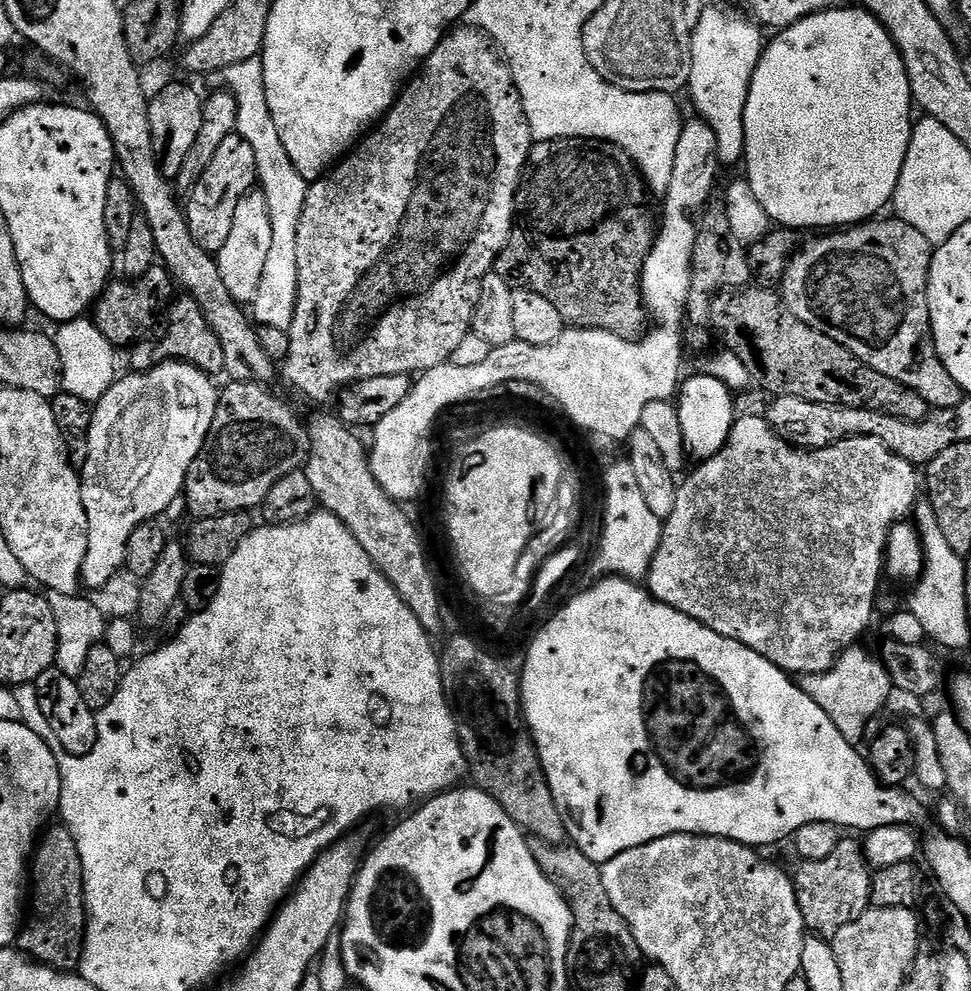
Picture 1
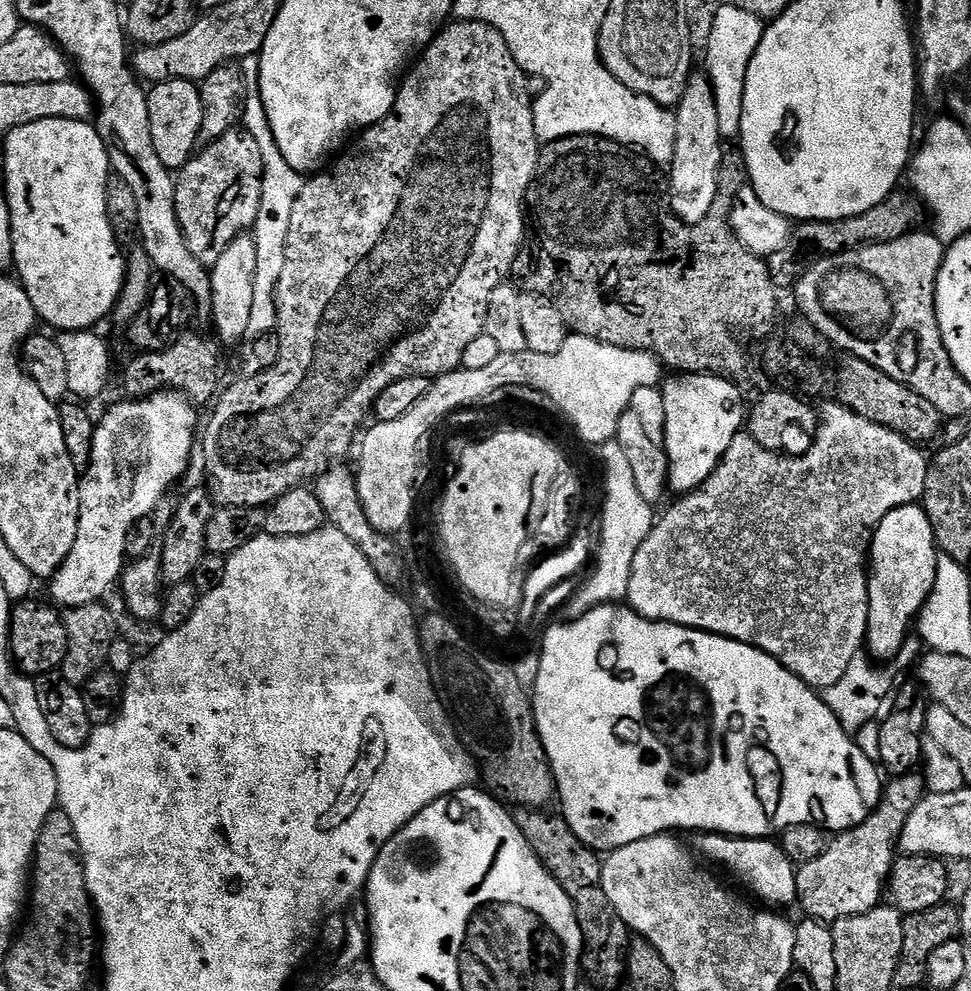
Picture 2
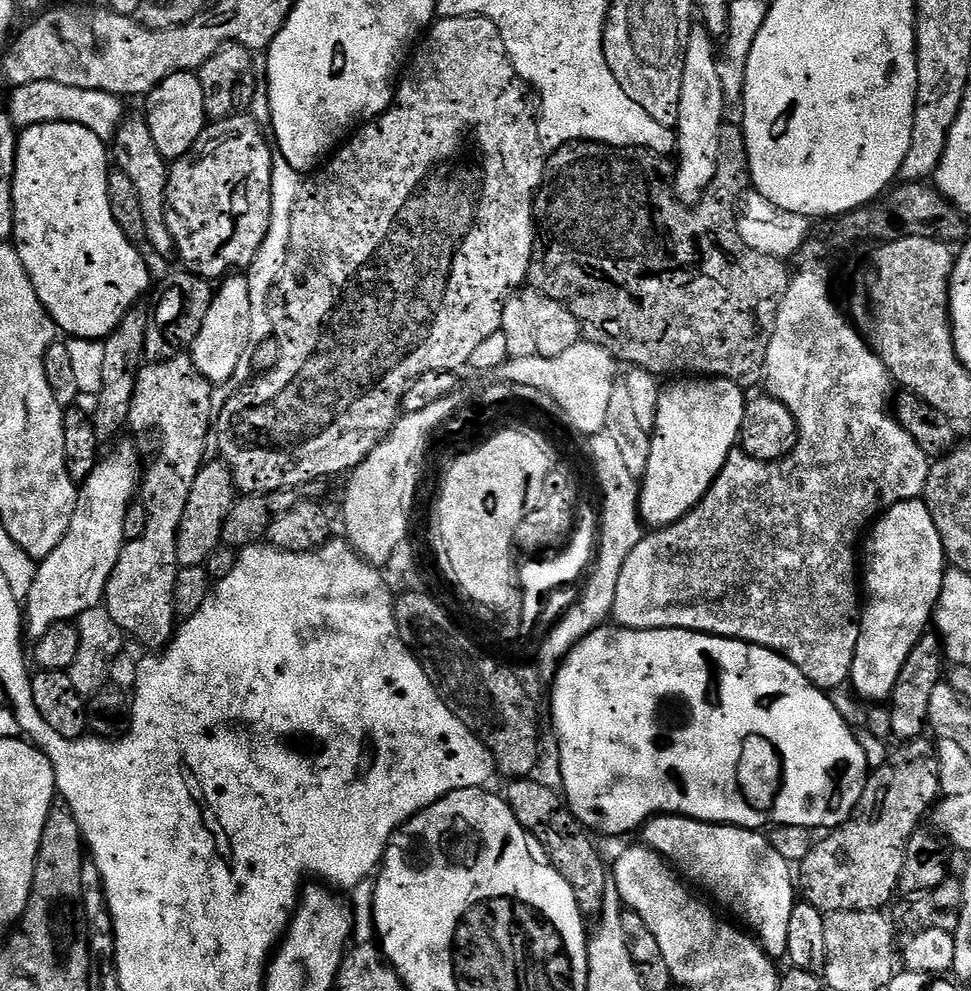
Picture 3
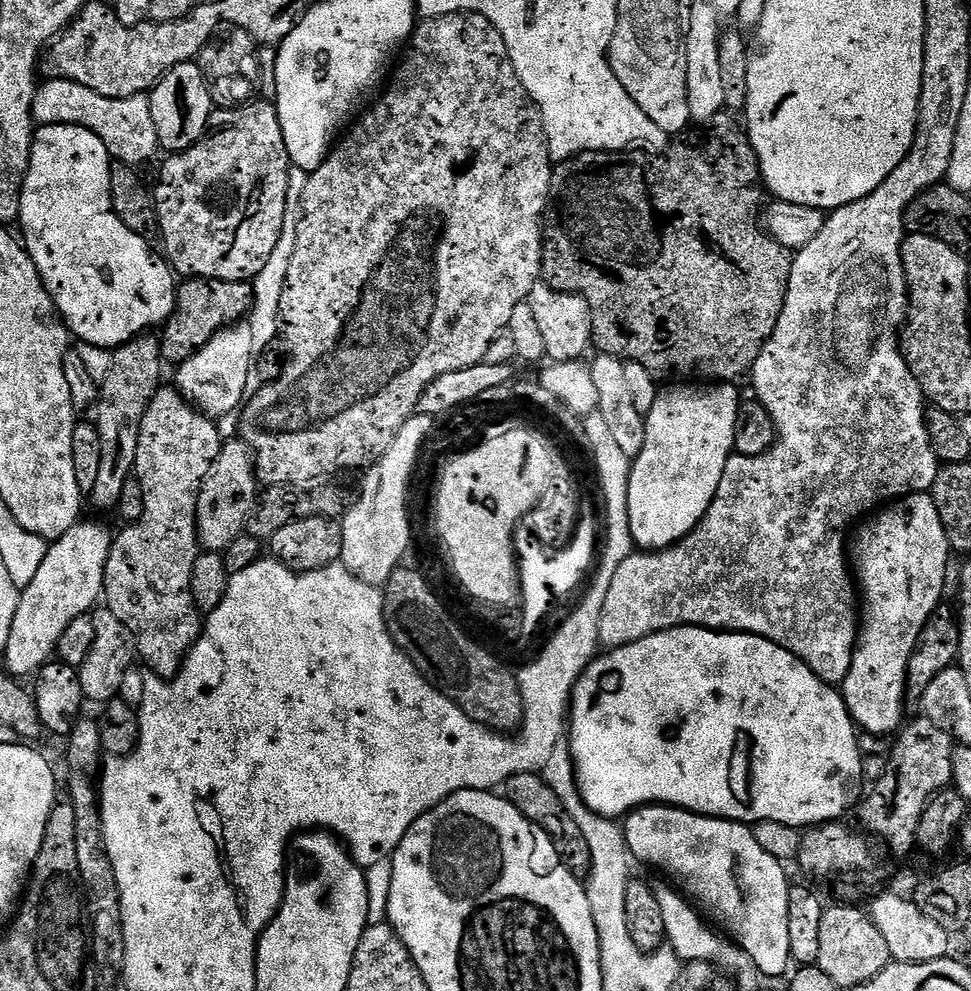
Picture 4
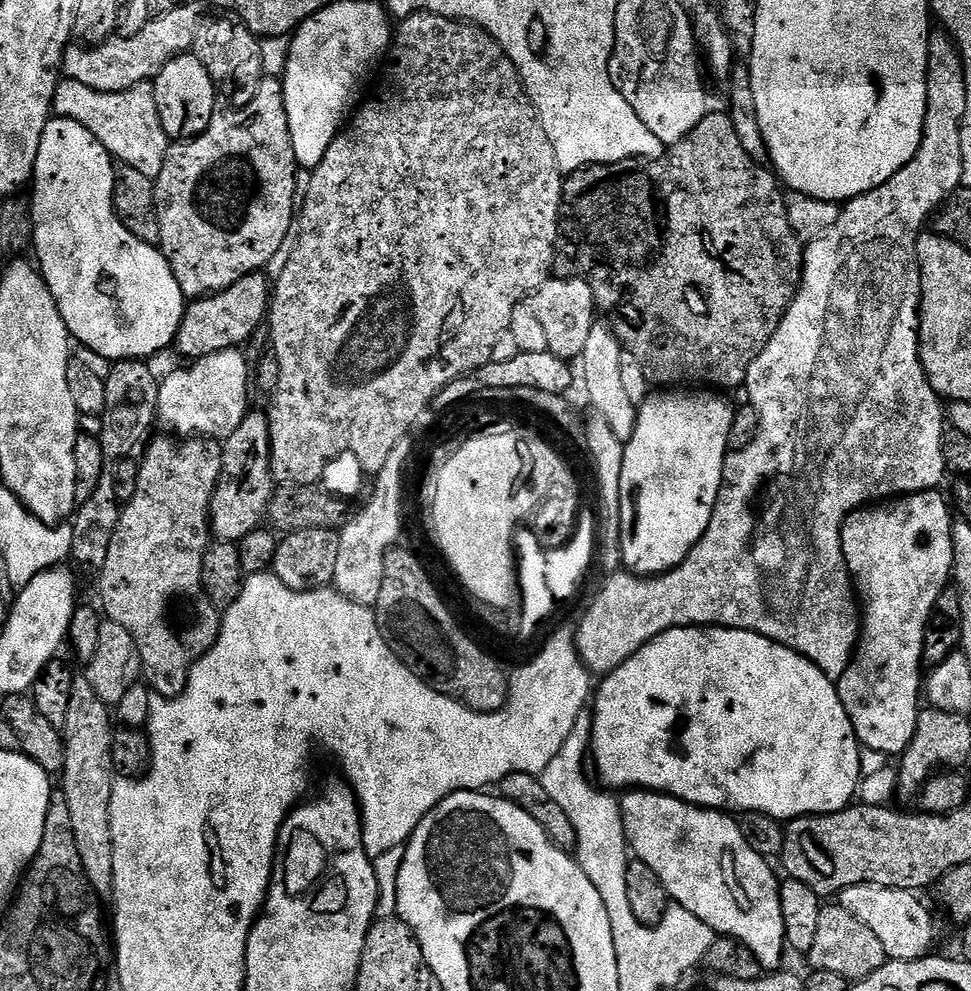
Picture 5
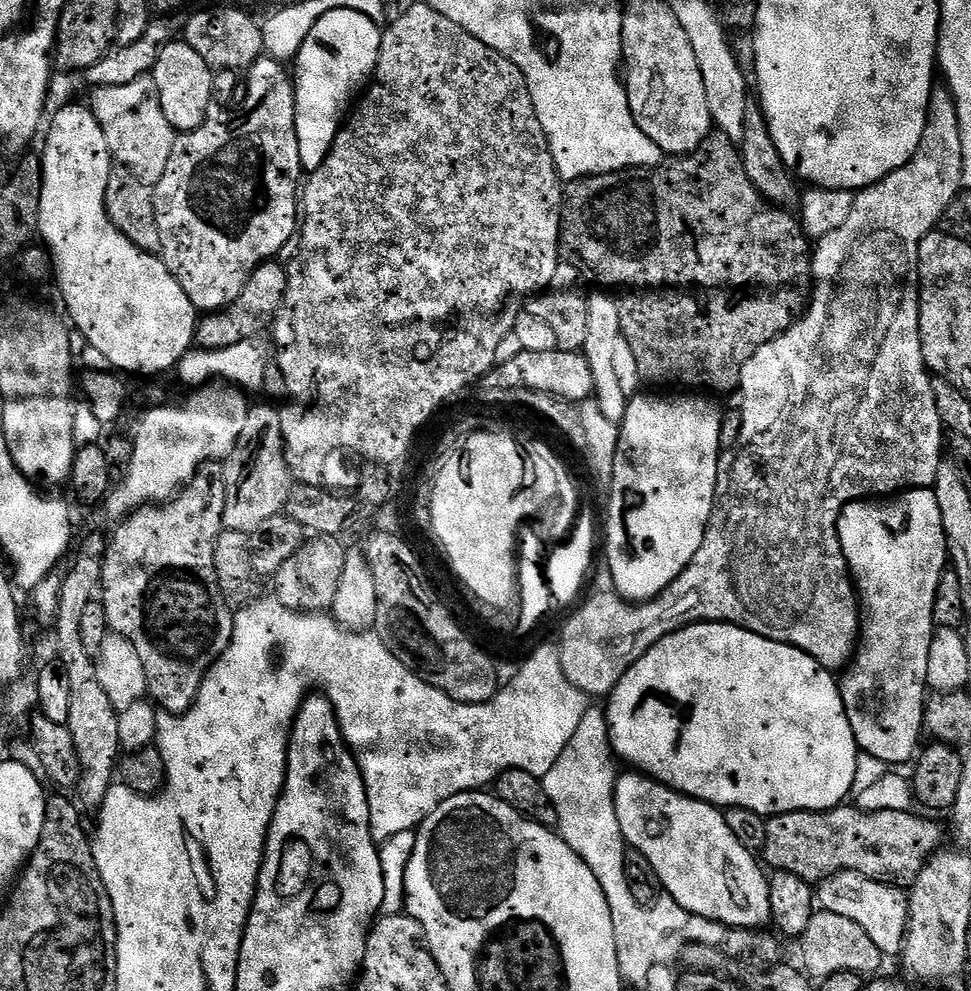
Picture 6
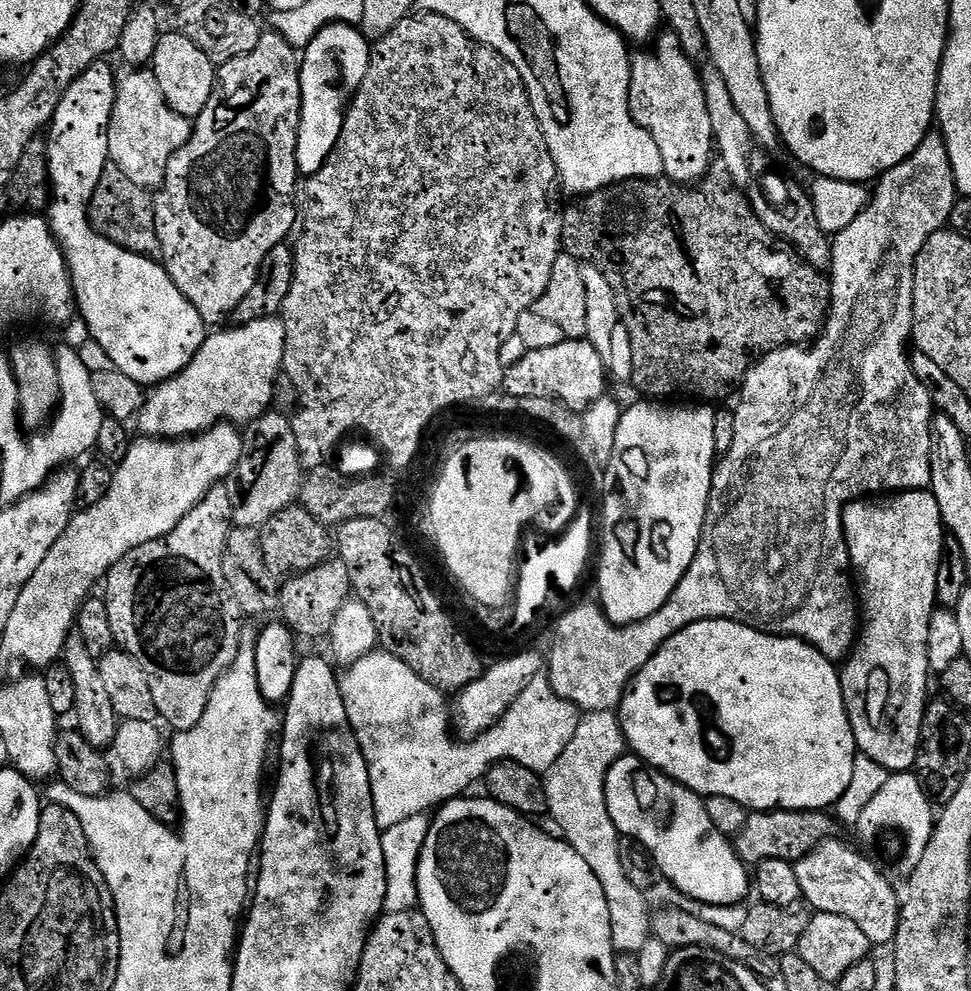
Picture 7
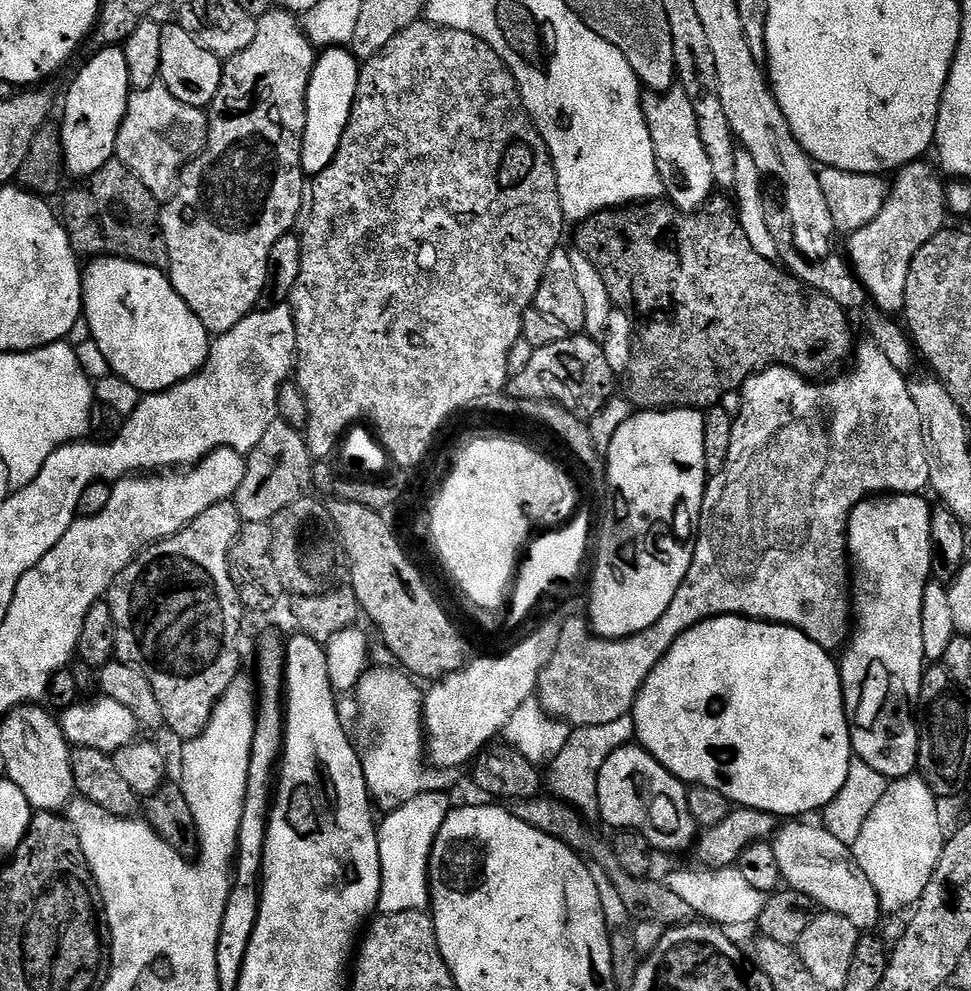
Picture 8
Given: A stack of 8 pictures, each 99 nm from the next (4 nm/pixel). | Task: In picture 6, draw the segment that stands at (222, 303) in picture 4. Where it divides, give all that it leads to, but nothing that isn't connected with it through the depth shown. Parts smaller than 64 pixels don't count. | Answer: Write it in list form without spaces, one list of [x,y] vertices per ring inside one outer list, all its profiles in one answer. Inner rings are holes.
[[[275,259],[259,264],[242,294],[238,294],[238,298],[234,298],[230,306],[199,317],[195,343],[206,350],[224,350],[226,346],[238,346],[238,342],[263,337],[263,332],[265,335],[276,320],[278,310],[282,306],[282,298],[286,298],[287,285],[288,269],[285,265]]]

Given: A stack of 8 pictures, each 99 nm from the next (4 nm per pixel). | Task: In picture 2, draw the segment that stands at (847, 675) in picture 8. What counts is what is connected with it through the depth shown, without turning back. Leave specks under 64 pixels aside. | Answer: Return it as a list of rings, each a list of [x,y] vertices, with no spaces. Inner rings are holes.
[[[919,503],[907,504],[898,510],[887,510],[882,522],[872,535],[870,549],[870,567],[868,570],[868,638],[866,648],[877,661],[888,662],[891,656],[896,656],[904,648],[904,639],[908,636],[908,627],[913,627],[914,621],[924,608],[926,598],[930,598],[934,578],[936,577],[936,558],[938,549],[934,530],[930,526],[930,518]]]

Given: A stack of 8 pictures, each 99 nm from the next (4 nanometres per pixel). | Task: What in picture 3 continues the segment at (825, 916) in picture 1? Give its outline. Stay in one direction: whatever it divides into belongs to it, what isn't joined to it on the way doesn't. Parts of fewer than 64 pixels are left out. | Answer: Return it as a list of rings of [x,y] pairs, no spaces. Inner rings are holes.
[[[928,738],[909,740],[889,755],[881,768],[868,777],[862,798],[852,817],[839,828],[831,829],[825,840],[817,839],[810,854],[798,864],[798,888],[803,899],[819,912],[878,912],[887,909],[892,895],[900,888],[902,866],[906,862],[906,846],[910,838],[925,823],[930,809],[941,799],[940,771],[935,743]]]

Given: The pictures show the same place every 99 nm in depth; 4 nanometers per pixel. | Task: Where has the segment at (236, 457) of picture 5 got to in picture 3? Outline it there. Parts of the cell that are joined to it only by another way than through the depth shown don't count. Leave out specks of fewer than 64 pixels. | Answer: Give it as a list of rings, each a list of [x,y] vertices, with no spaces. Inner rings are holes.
[[[222,462],[215,463],[205,463],[198,470],[198,478],[194,478],[194,486],[190,486],[190,498],[186,498],[186,514],[182,514],[182,526],[178,530],[178,562],[185,568],[203,565],[208,555],[223,541],[226,514],[230,514],[232,503],[238,499],[238,489],[227,466]]]

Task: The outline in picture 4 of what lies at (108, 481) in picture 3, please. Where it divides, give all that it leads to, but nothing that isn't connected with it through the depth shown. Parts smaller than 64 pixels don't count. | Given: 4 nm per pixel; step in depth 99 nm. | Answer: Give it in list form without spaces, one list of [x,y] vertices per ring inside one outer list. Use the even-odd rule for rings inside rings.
[[[77,522],[62,538],[51,541],[34,582],[20,594],[18,612],[10,626],[3,667],[13,678],[31,677],[53,659],[56,646],[66,626],[74,618],[91,613],[97,607],[104,591],[104,563],[112,549],[113,533],[100,524]]]

